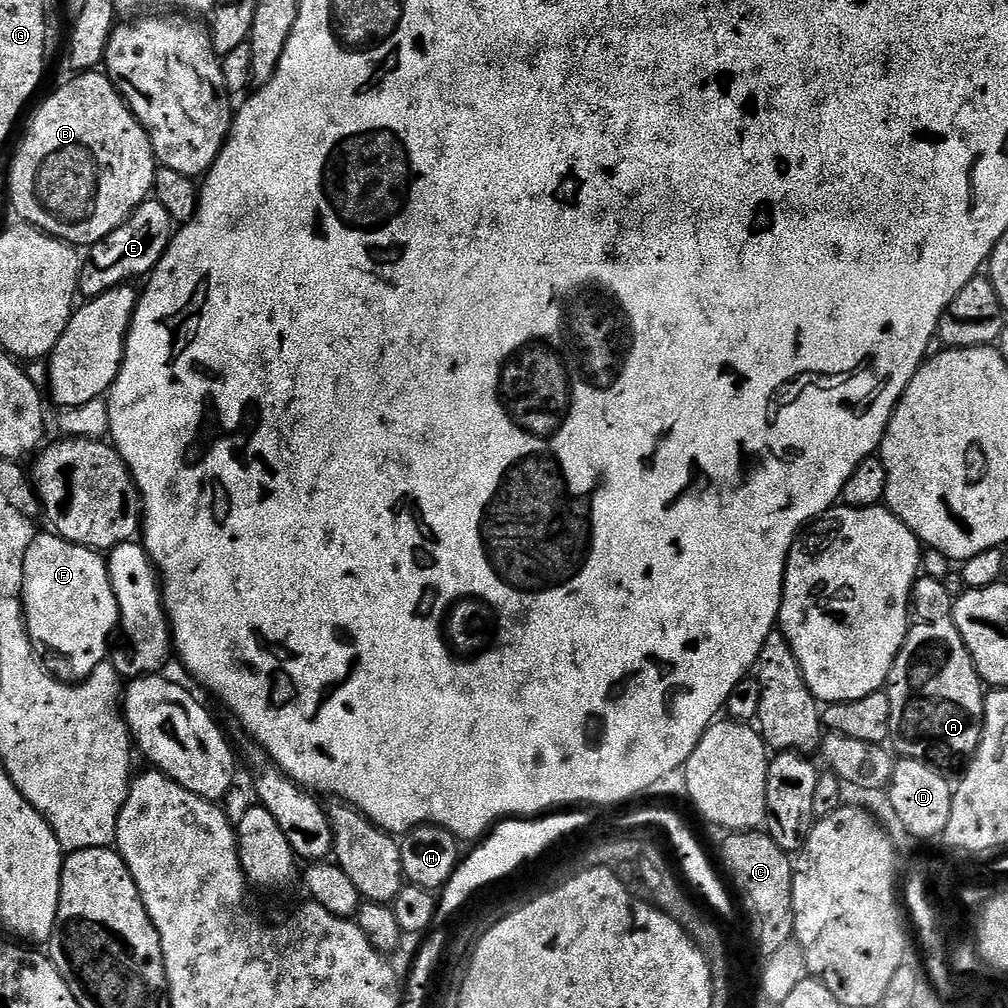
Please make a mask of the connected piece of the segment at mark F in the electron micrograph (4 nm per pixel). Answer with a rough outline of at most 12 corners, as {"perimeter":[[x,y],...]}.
{"perimeter":[[36,534],[28,636],[83,682],[109,659],[120,611],[97,549]]}

